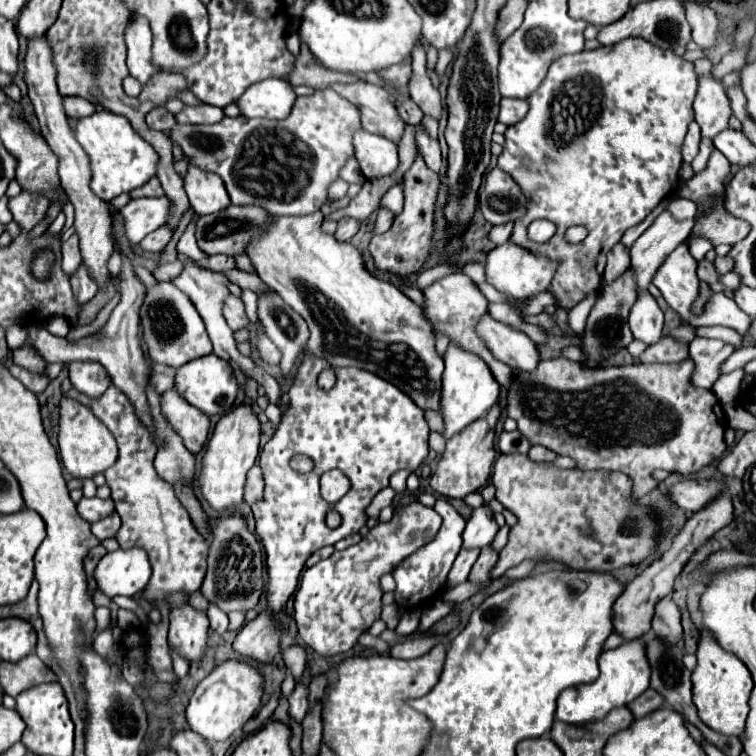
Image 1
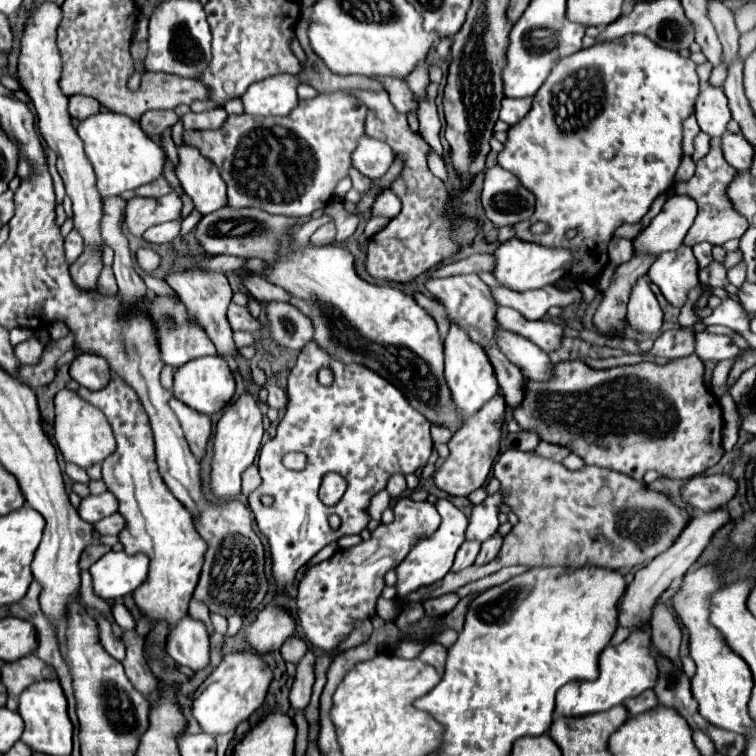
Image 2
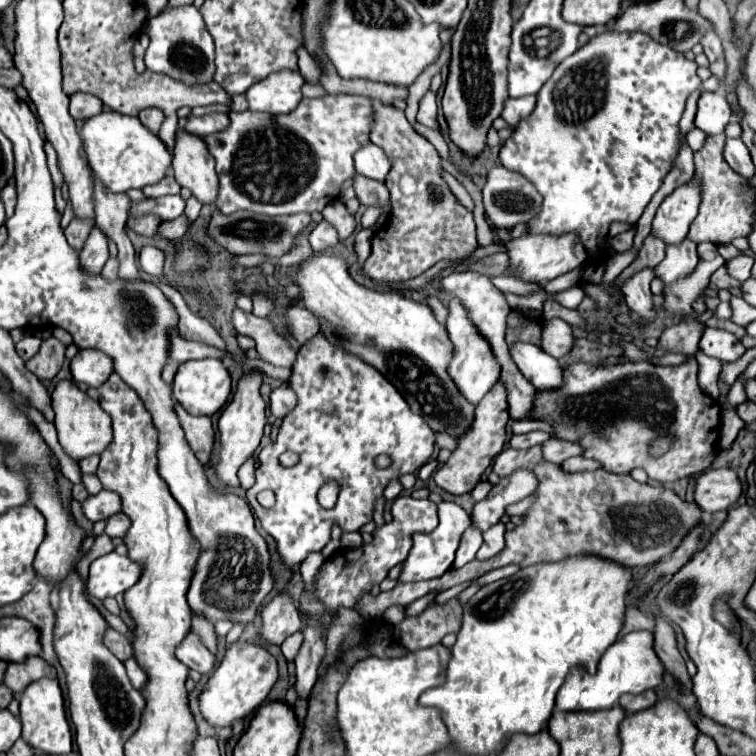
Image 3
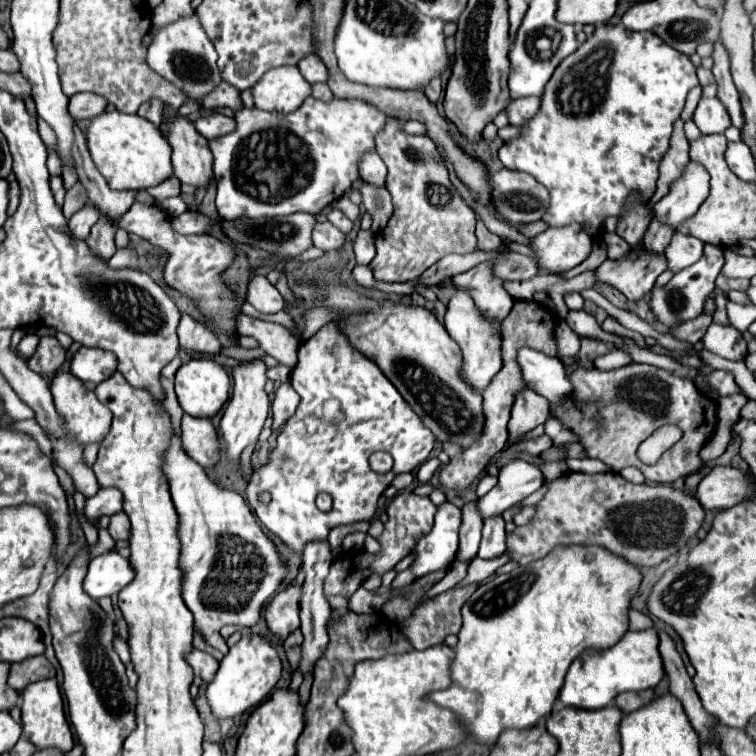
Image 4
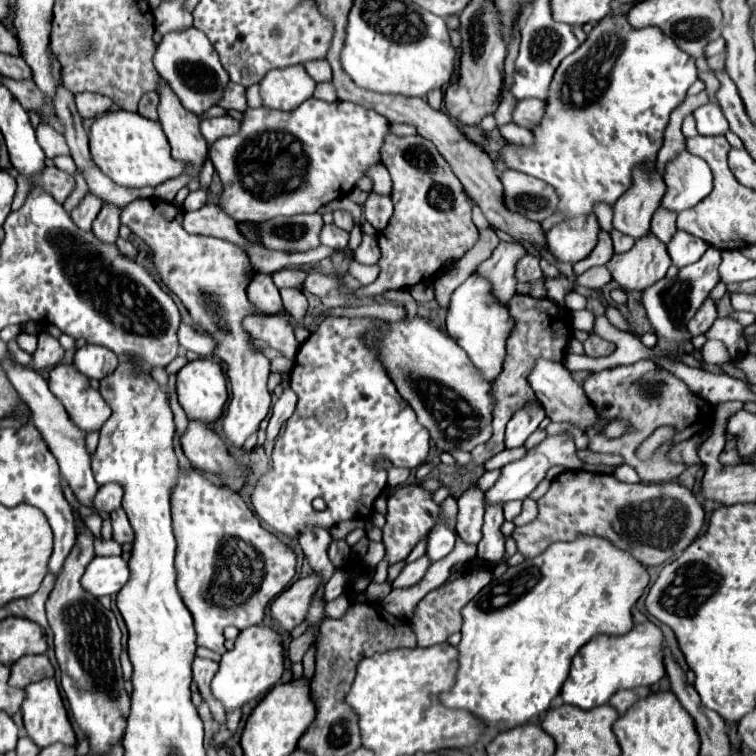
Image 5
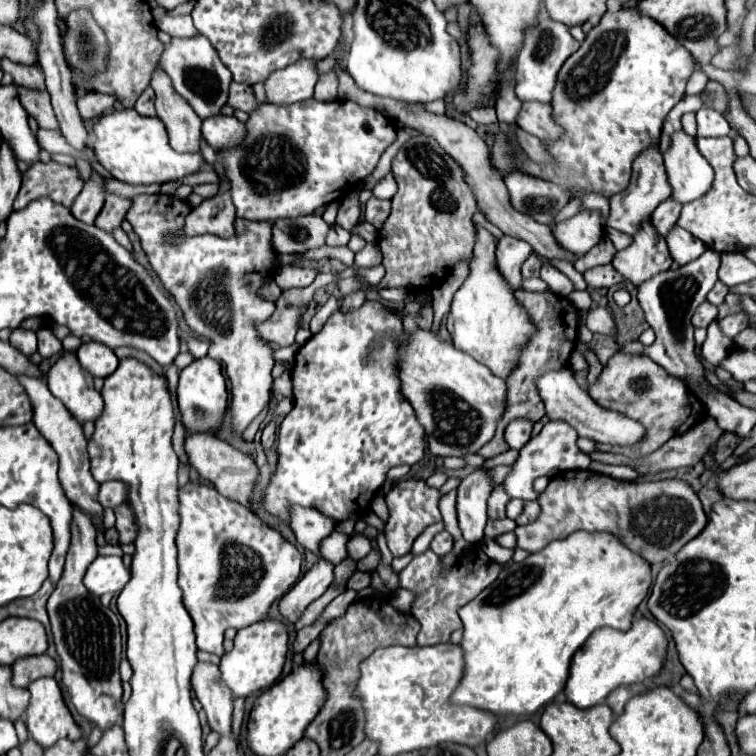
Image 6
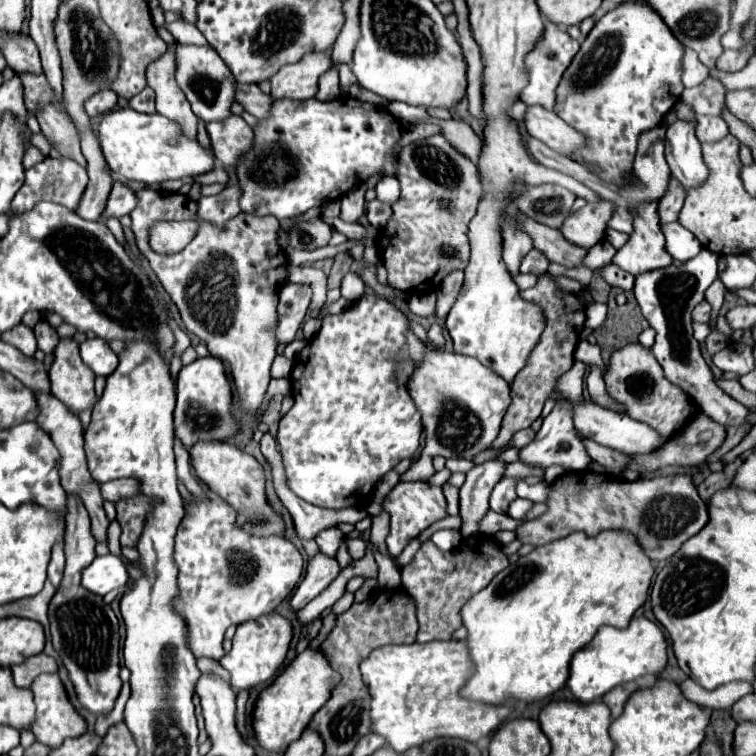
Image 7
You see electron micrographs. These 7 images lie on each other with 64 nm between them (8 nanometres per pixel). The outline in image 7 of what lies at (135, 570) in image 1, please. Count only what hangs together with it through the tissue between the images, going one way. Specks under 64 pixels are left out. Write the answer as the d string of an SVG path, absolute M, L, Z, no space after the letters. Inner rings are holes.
M114 554L94 558L94 562L82 572L82 586L100 596L108 594L110 590L122 592L126 582L128 582L128 572L124 560Z

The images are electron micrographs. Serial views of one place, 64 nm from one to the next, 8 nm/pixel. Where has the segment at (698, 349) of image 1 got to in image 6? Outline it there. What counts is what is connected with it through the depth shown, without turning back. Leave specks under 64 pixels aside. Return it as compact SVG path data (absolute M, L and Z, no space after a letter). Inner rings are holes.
M738 312L738 314L732 314L732 316L720 318L718 326L724 332L724 336L728 336L728 338L734 340L748 326L748 314L746 312Z

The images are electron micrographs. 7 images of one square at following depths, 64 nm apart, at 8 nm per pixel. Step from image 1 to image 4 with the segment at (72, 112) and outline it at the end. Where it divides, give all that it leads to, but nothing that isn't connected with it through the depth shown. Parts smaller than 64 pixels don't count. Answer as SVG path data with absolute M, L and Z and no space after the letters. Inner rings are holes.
M84 92L84 94L74 94L70 98L68 110L74 120L80 120L80 118L94 118L94 116L102 114L106 110L106 106L108 106L108 102L102 96Z

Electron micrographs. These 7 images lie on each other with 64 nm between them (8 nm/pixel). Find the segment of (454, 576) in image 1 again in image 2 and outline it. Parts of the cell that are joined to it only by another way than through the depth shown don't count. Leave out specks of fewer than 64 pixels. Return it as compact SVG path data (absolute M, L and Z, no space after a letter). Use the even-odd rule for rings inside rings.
M466 540L466 542L460 546L460 550L456 552L456 560L454 560L452 572L460 572L460 570L472 566L474 560L476 560L476 556L478 556L478 552L480 552L480 542L468 542L468 540Z

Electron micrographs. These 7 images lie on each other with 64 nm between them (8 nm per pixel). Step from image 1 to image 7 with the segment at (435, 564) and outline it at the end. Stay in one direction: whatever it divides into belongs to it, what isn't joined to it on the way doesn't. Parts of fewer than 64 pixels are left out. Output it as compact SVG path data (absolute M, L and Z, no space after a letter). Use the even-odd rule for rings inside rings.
M440 530L440 532L436 532L436 534L432 536L432 542L434 542L440 550L444 550L444 552L456 548L458 540L462 540L462 536L460 536L456 530Z

